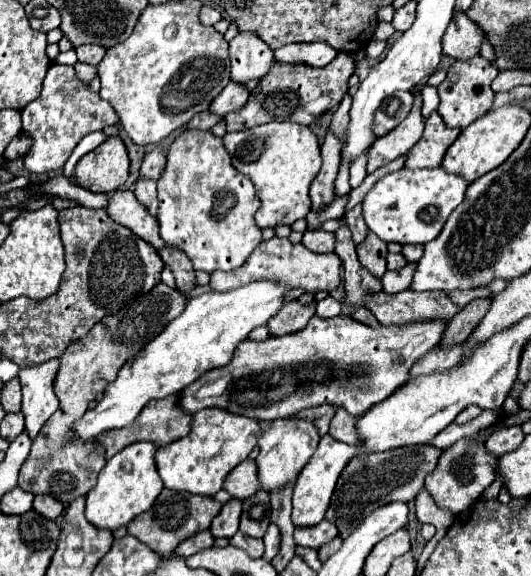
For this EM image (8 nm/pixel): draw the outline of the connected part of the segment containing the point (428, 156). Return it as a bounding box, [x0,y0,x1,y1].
[405,112,461,168]

